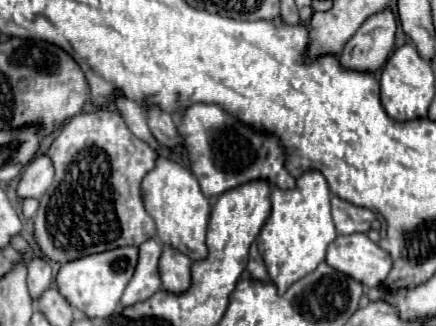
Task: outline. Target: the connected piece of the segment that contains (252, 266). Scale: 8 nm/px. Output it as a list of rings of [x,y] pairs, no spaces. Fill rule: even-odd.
[[[252,245],[252,249],[250,249],[248,271],[250,271],[252,279],[264,281],[264,283],[266,283],[266,281],[270,281],[270,277],[268,277],[268,271],[266,271],[266,265],[264,265],[264,261],[262,261],[262,257],[260,257],[260,253],[258,253],[258,249],[256,249],[256,245]]]

